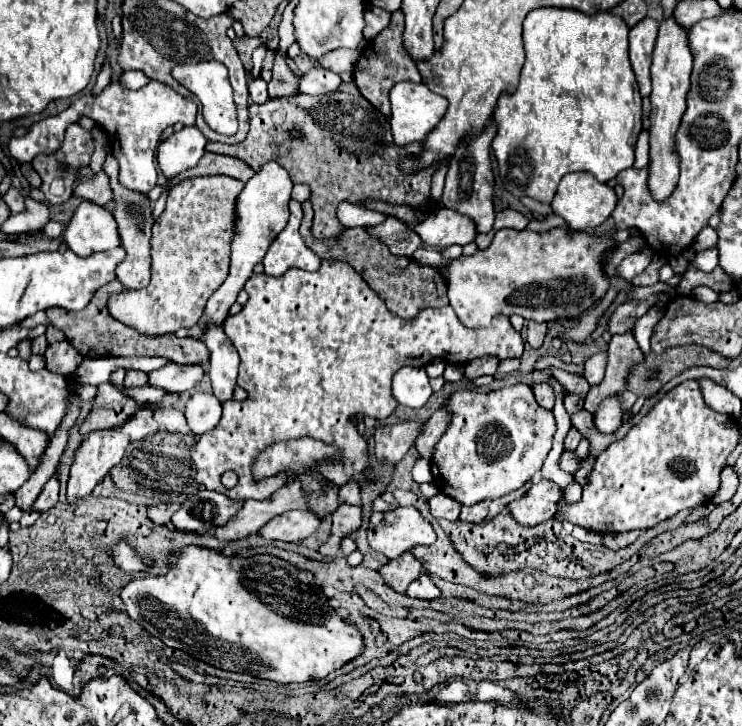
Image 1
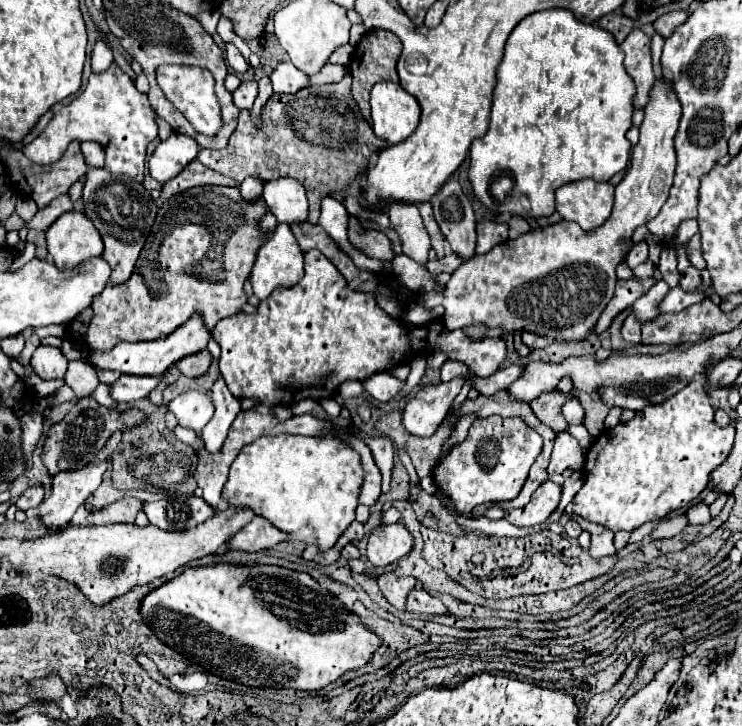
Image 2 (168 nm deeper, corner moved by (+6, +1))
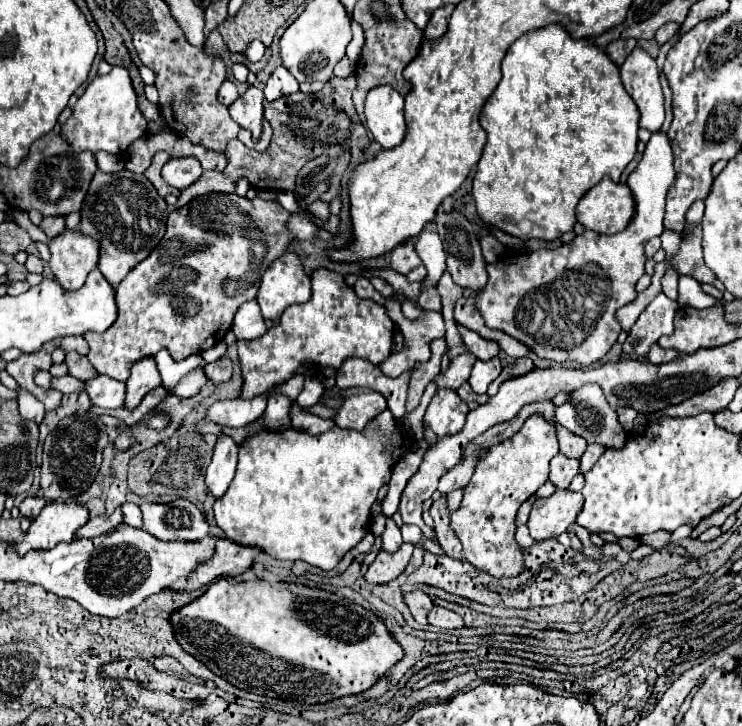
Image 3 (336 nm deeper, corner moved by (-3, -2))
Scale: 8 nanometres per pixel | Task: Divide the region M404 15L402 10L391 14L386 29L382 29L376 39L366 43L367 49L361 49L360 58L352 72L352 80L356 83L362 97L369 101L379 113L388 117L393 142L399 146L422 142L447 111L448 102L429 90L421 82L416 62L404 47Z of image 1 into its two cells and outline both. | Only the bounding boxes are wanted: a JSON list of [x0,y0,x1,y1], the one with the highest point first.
[[352,10,421,117],[388,81,448,146]]

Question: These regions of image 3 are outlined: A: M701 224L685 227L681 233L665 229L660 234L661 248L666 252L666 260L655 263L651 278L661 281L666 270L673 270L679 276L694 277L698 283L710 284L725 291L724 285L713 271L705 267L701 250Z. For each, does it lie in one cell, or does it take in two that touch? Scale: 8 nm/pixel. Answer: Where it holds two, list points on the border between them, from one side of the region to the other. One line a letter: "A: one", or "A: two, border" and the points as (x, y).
A: two, border (679, 233), (679, 246), (670, 258), (666, 259)

